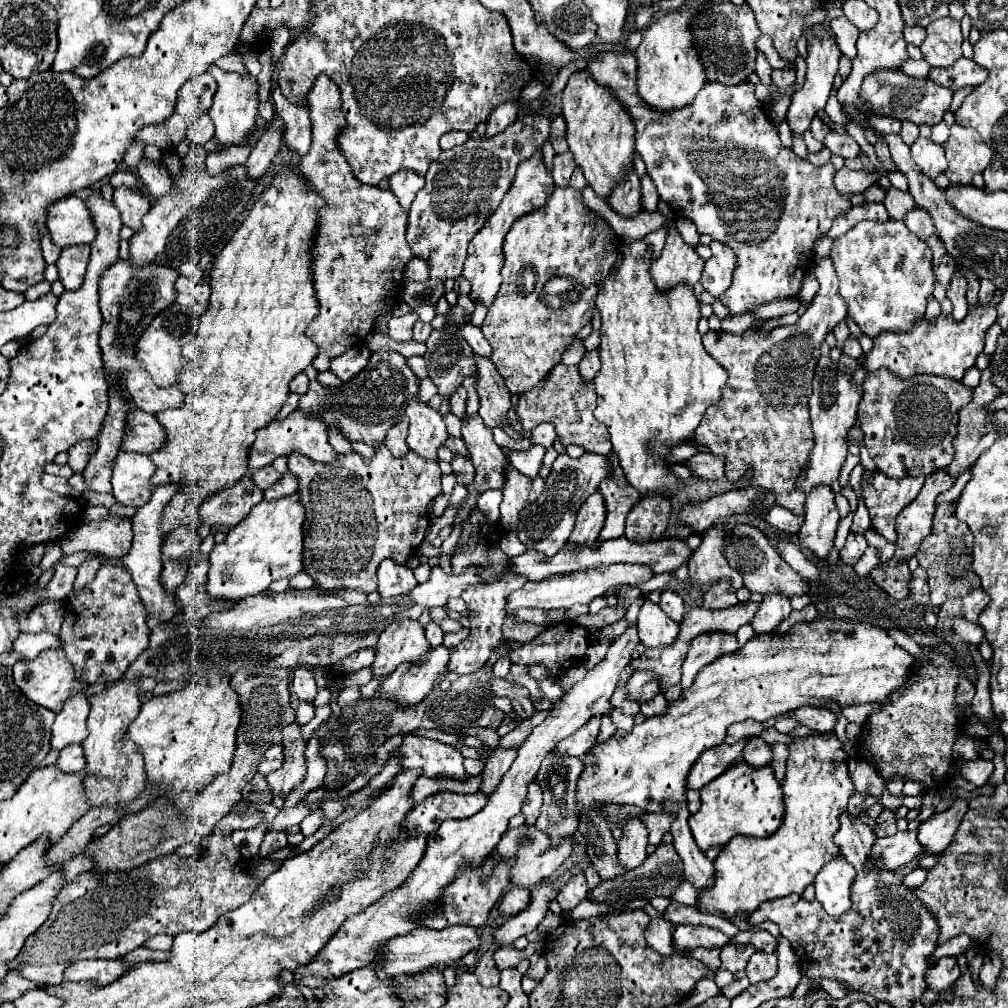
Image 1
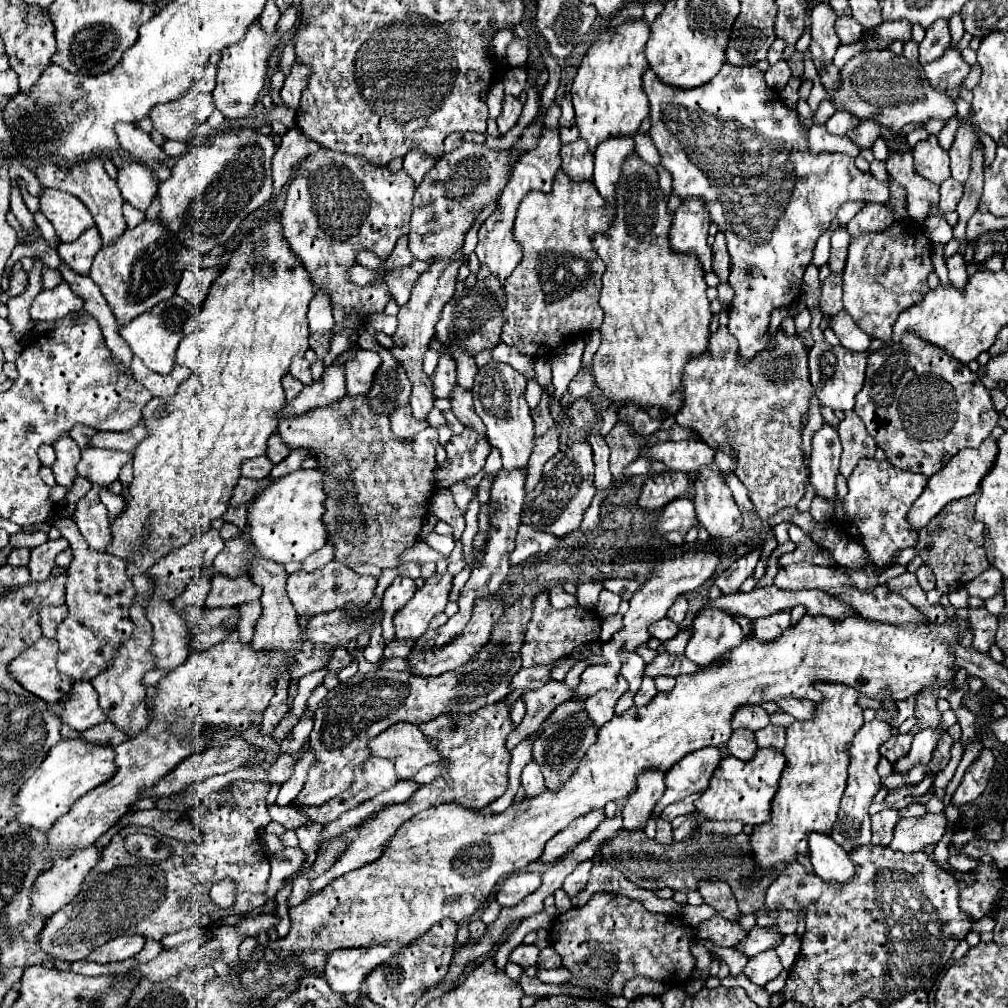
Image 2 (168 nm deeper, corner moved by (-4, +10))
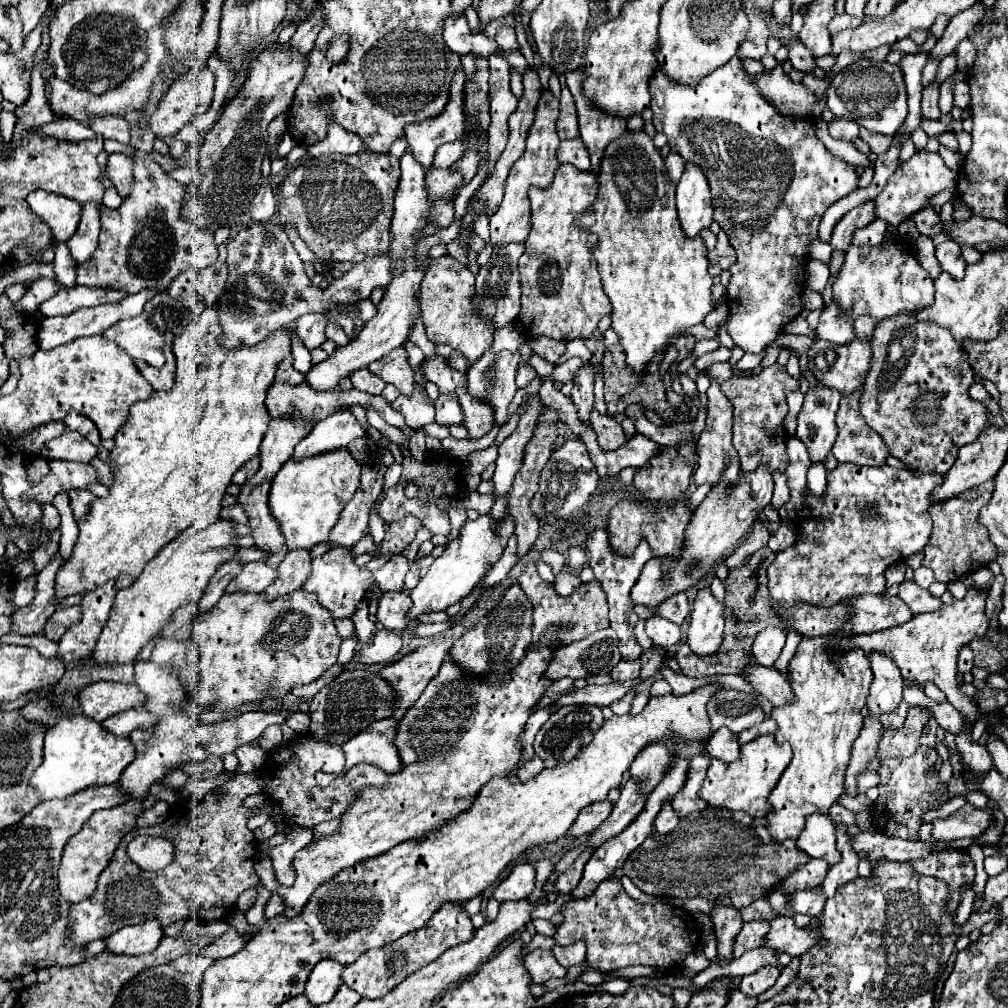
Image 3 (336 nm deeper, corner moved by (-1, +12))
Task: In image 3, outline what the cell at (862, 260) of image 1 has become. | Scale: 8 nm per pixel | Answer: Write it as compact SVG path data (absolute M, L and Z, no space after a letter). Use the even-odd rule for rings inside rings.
M894 239L894 241L886 241L882 245L876 245L876 247L856 247L856 245L852 245L846 251L844 265L838 273L838 279L834 281L834 301L838 303L842 313L850 315L852 321L860 315L870 315L876 321L884 321L884 319L890 319L898 313L914 313L914 311L920 311L920 309L932 305L934 285L932 285L930 275L916 261L910 245L906 245L902 241Z

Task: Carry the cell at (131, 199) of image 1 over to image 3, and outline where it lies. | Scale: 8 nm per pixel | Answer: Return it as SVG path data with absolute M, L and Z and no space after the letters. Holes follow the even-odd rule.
M112 153L108 157L108 179L116 187L118 195L122 195L122 199L126 199L130 195L128 187L134 181L132 167L134 167L134 161L122 153Z

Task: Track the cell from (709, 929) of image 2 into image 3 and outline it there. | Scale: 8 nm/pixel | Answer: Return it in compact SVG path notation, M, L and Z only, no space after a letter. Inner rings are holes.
M750 921L750 923L744 923L742 931L734 939L734 949L732 949L734 959L738 959L744 951L760 947L760 943L764 941L766 931L768 931L768 921Z

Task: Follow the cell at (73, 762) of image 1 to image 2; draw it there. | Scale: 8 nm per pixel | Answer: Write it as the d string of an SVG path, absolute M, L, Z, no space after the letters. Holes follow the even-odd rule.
M109 721L107 723L99 723L87 731L81 733L81 737L85 741L91 741L91 743L107 743L111 747L127 741L129 737L123 737L123 733L119 733L119 729L115 729L115 725L111 725Z

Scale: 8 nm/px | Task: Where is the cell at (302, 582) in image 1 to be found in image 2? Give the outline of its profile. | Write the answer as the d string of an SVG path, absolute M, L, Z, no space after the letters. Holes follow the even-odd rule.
M327 543L325 547L321 547L319 551L315 551L311 557L307 557L303 561L303 569L305 571L315 571L315 569L327 565L333 557L335 557L335 547L333 547L333 543Z

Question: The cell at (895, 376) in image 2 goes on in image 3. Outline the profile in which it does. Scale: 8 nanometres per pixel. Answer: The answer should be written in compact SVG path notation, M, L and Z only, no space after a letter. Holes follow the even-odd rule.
M900 315L900 319L888 319L876 327L870 339L872 363L860 395L860 413L890 449L890 455L898 457L908 469L918 473L944 473L952 467L956 451L962 445L976 441L988 425L988 407L968 395L974 383L974 371L968 365L968 355L960 343L948 335L948 329L936 327L936 323L918 321L916 315Z

